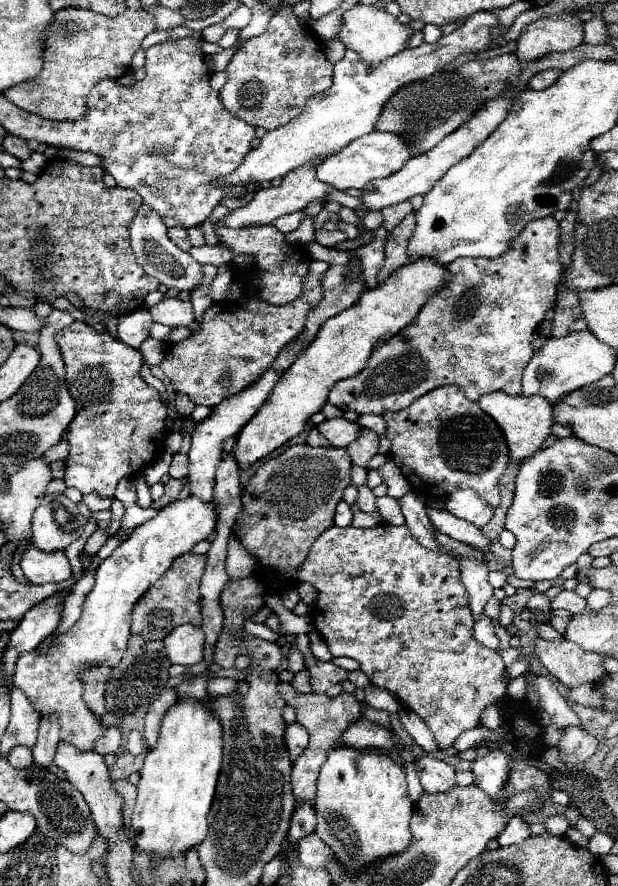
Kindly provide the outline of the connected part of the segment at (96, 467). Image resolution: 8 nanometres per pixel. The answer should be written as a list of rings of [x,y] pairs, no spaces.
[[[73,322],[55,338],[65,360],[65,380],[69,386],[69,394],[77,406],[77,414],[69,424],[69,456],[65,458],[63,480],[67,486],[77,488],[81,494],[97,492],[99,496],[109,498],[113,496],[121,478],[129,478],[143,472],[145,466],[149,466],[155,458],[163,454],[163,442],[169,434],[169,406],[161,400],[161,394],[149,384],[145,384],[145,380],[141,378],[143,354],[137,348],[131,348],[115,340],[109,332],[97,332],[93,326],[85,322]]]

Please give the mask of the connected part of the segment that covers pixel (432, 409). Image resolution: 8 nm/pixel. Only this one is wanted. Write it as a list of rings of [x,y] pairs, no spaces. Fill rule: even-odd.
[[[459,386],[435,388],[407,410],[387,412],[383,418],[393,444],[389,456],[421,496],[443,498],[459,488],[475,488],[491,508],[497,508],[497,482],[509,464],[507,442],[495,420],[477,402],[467,400]]]

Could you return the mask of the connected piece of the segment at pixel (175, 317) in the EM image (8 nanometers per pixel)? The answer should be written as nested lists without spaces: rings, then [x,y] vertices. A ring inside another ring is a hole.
[[[165,296],[161,302],[157,302],[149,314],[153,316],[155,322],[167,324],[173,328],[179,326],[191,326],[195,316],[193,316],[193,304],[191,300],[181,300],[179,296]]]

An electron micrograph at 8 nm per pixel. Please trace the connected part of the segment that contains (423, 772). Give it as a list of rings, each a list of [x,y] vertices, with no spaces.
[[[423,756],[415,760],[415,770],[421,780],[421,786],[427,794],[437,794],[437,792],[447,792],[455,786],[455,770],[447,762],[433,758],[433,756]]]

